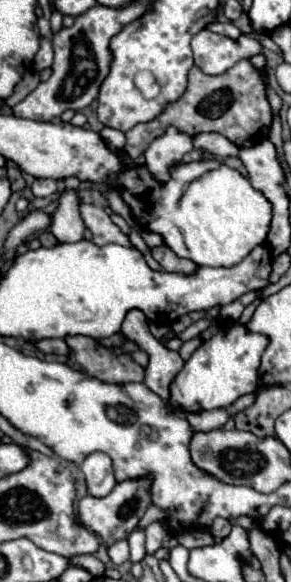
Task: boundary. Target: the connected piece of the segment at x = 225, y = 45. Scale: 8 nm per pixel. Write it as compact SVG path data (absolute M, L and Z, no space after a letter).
M201 30L199 34L193 36L191 48L197 68L201 68L205 74L223 74L237 60L261 54L263 44L251 36L231 40L227 36L213 34L211 30Z

